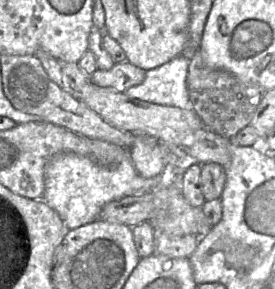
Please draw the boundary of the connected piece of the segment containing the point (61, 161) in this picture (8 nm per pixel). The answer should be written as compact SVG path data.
M128 150L121 162L113 167L99 166L90 159L74 154L60 153L53 156L45 168L45 191L42 200L54 209L68 230L99 220L103 207L124 197L142 195L163 185L167 174L152 178L141 177L131 160Z

